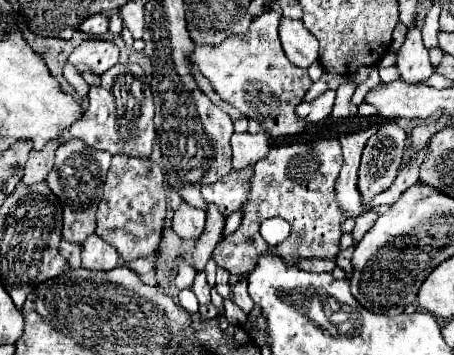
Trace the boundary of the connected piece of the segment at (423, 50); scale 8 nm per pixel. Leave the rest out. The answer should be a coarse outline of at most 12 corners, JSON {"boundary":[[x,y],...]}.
{"boundary":[[418,22],[408,26],[396,66],[420,84],[434,72]]}

